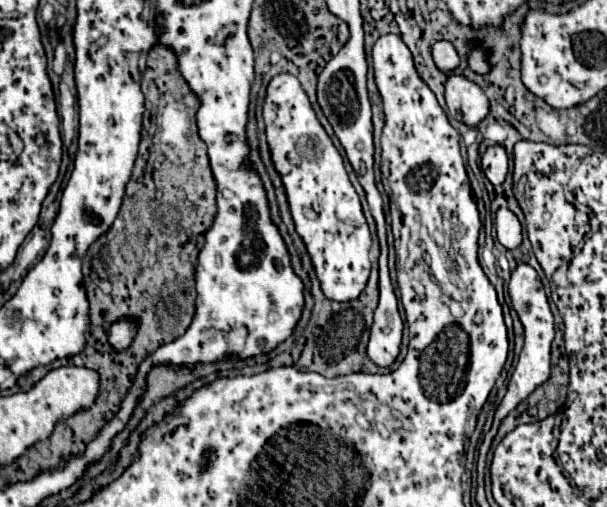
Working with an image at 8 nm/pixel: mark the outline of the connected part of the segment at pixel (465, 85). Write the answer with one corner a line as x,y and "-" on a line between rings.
450,73
444,83
444,89
446,89
448,115
452,119
462,121
466,125
478,125
486,117
488,97
470,79

